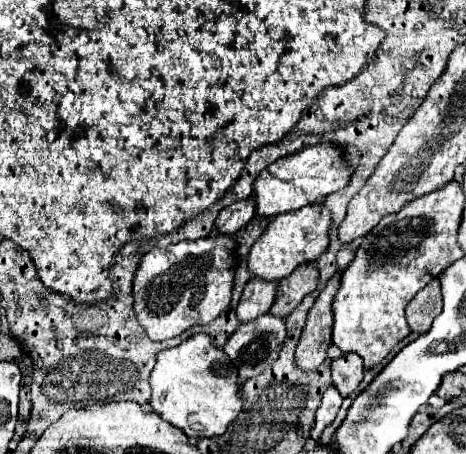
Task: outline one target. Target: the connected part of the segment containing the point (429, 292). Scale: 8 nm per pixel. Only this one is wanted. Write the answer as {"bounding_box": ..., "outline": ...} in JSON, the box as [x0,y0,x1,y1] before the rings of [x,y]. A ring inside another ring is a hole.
{"bounding_box":[406,279,442,335],"outline":[[[434,279],[424,287],[406,307],[406,319],[412,331],[424,335],[430,331],[434,315],[442,311],[442,295],[440,295],[440,281]]]}

